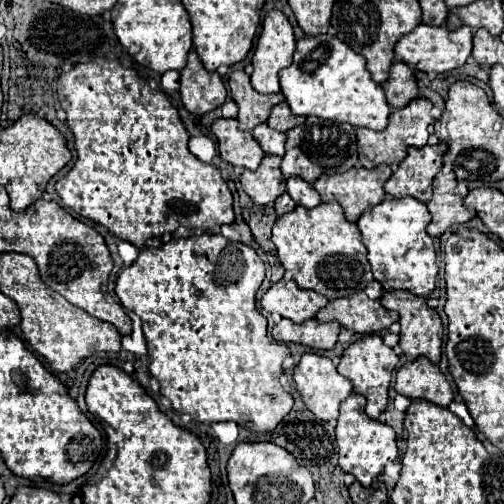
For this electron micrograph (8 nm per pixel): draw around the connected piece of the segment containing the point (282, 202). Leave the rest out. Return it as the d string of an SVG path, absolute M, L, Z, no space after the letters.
M284 192L282 196L278 196L276 198L276 202L274 202L274 208L276 208L276 214L278 216L282 216L282 214L288 214L288 212L292 212L294 208L296 208L296 204L294 204L294 200Z

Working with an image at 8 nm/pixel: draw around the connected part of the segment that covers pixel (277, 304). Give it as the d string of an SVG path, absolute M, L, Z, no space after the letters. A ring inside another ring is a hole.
M280 280L276 282L260 300L260 306L268 312L278 312L282 318L288 318L292 322L304 322L316 316L318 310L322 310L328 304L328 298L302 290L296 286L294 280Z

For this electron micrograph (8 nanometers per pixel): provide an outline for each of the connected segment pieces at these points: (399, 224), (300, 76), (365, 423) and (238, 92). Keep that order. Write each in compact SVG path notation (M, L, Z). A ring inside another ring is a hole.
M390 198L390 200L384 200L384 202L368 208L360 216L358 228L360 228L360 234L362 234L362 244L368 250L368 262L372 266L374 280L378 280L382 284L382 292L408 290L408 292L414 292L416 296L422 296L422 298L428 298L432 294L434 280L436 280L436 274L438 274L438 264L436 264L434 242L426 234L428 224L430 224L430 212L428 212L426 204L420 202L420 200L414 200L414 198Z
M306 36L298 40L294 62L280 72L280 86L286 102L298 116L316 116L322 120L348 122L356 128L384 130L392 108L386 102L384 90L366 70L366 60L348 48L336 36Z
M352 394L342 406L340 416L336 424L336 444L340 452L340 468L348 474L352 474L360 484L366 488L372 484L372 480L384 470L386 462L398 458L398 446L396 446L396 434L388 424L382 424L378 420L372 420L364 412L366 398L362 394Z
M234 70L230 80L230 92L234 102L238 104L238 122L242 130L252 130L254 126L268 120L272 106L280 104L284 100L282 94L260 94L252 88L250 76L242 70Z

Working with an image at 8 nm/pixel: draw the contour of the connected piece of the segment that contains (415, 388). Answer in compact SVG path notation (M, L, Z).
M416 358L414 362L406 362L398 374L394 388L398 394L410 398L410 400L430 400L436 406L446 408L452 400L452 386L446 380L446 376L440 372L436 364L430 364L430 360Z

